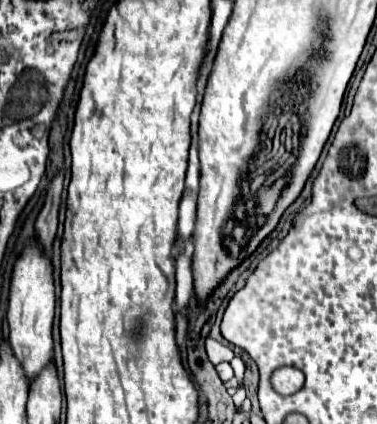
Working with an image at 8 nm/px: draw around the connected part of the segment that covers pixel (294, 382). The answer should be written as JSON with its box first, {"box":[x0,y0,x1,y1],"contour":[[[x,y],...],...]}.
{"box":[270,367,304,391],"contour":[[[280,367],[270,379],[274,391],[298,391],[304,385],[304,375],[296,367]]]}

